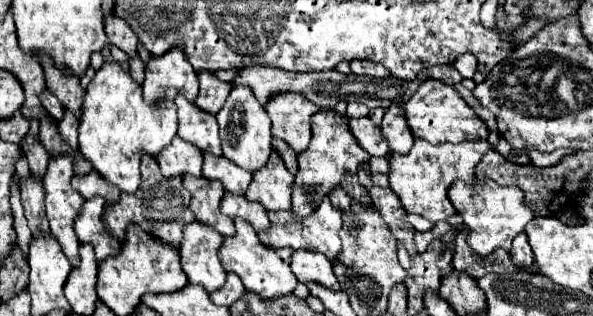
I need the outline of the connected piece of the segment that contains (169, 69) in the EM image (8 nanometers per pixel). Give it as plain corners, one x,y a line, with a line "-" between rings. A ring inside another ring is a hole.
172,49
160,59
150,59
142,89
146,103
158,103
166,99
174,101
180,93
194,103
198,97
198,73
184,59
180,49

